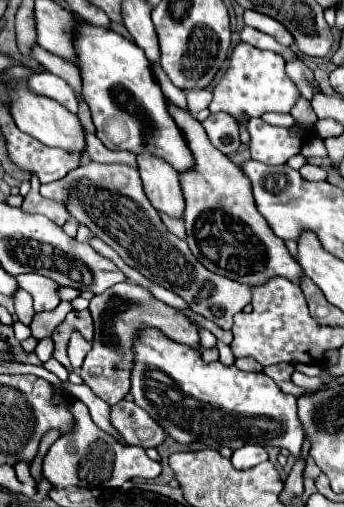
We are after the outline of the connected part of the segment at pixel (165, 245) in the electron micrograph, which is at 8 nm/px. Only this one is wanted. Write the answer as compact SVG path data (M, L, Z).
M84 163L70 171L64 179L40 187L40 193L48 199L66 203L68 211L78 223L90 227L90 231L110 245L126 265L140 271L150 281L180 295L188 307L222 327L230 327L232 317L240 313L252 299L252 289L244 283L236 283L228 277L208 271L188 249L188 243L172 235L158 211L150 205L136 167L120 163Z

